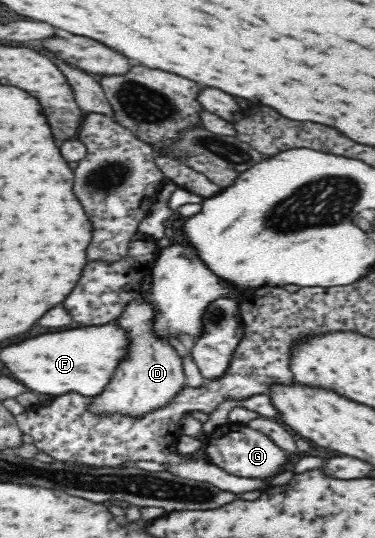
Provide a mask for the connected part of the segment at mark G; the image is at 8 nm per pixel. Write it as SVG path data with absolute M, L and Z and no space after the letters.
M227 422L208 434L203 446L204 454L211 464L244 478L272 479L281 468L288 467L296 457L284 452L264 433L246 424Z

